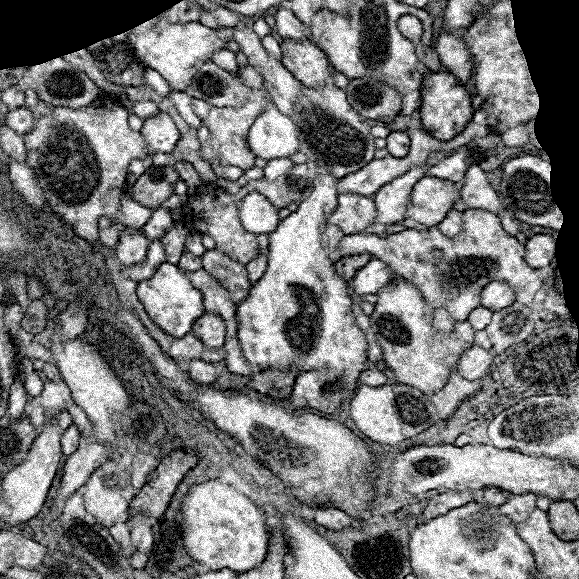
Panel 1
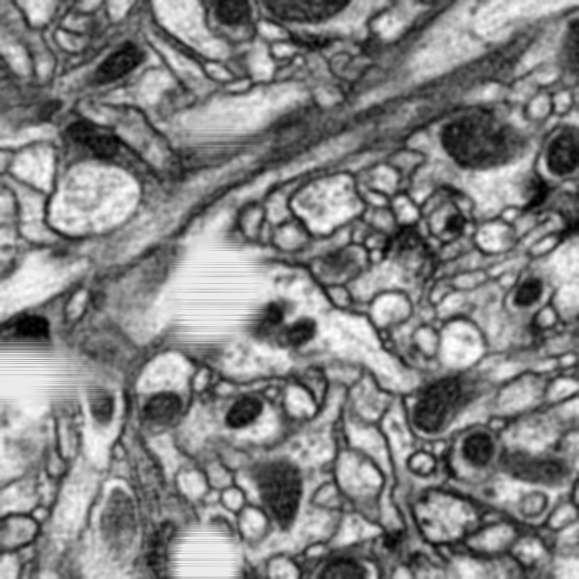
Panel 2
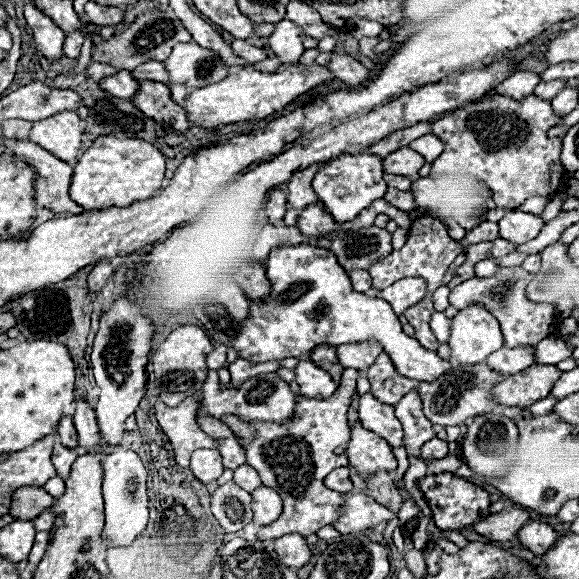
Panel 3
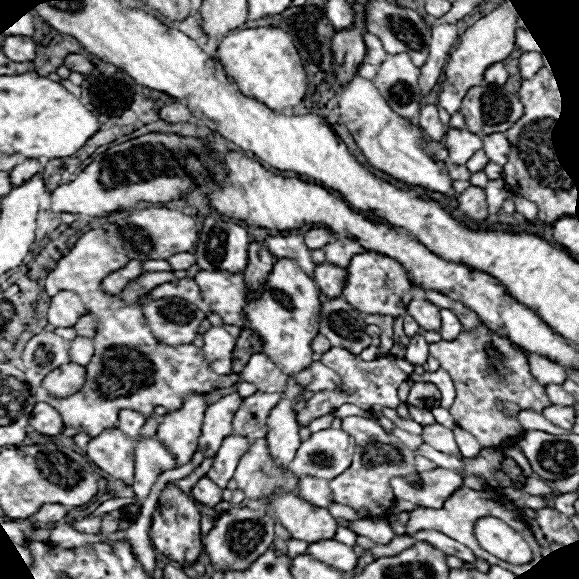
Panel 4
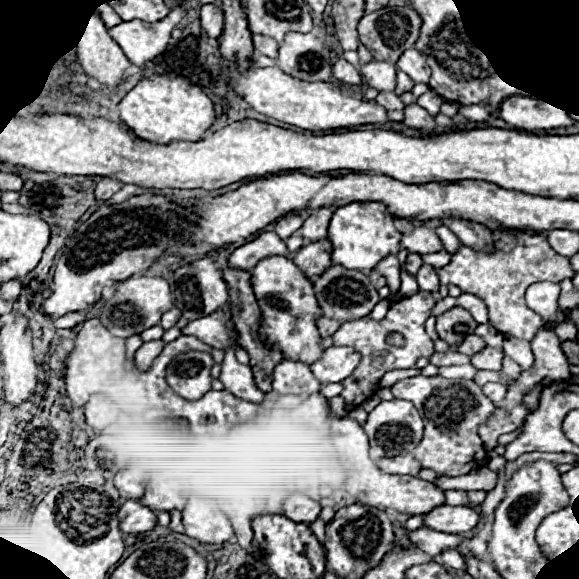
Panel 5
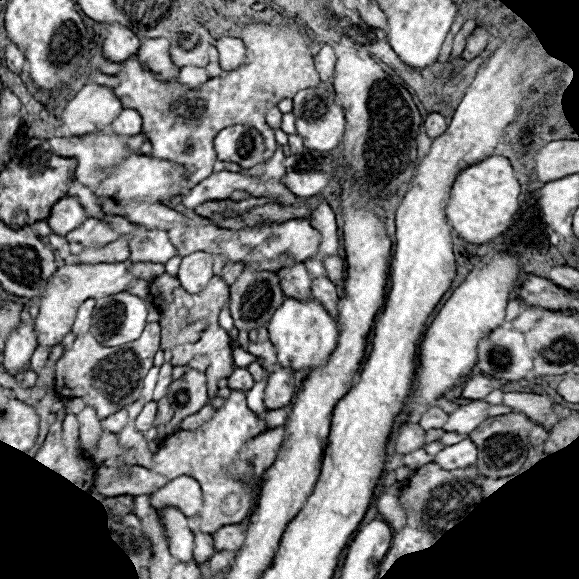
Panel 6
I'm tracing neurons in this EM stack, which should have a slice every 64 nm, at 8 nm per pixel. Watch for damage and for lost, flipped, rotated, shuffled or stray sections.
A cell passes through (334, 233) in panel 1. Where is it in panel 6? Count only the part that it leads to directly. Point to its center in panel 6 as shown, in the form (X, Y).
(206, 237)

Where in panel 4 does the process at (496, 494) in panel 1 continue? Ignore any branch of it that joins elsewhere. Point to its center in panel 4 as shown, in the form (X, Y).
(29, 168)

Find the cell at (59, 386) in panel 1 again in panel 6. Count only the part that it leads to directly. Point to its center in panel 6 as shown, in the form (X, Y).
(472, 414)

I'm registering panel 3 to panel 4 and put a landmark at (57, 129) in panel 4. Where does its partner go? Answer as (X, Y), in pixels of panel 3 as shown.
(50, 376)

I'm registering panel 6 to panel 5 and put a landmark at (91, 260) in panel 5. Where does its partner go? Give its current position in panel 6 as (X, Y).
(374, 93)

